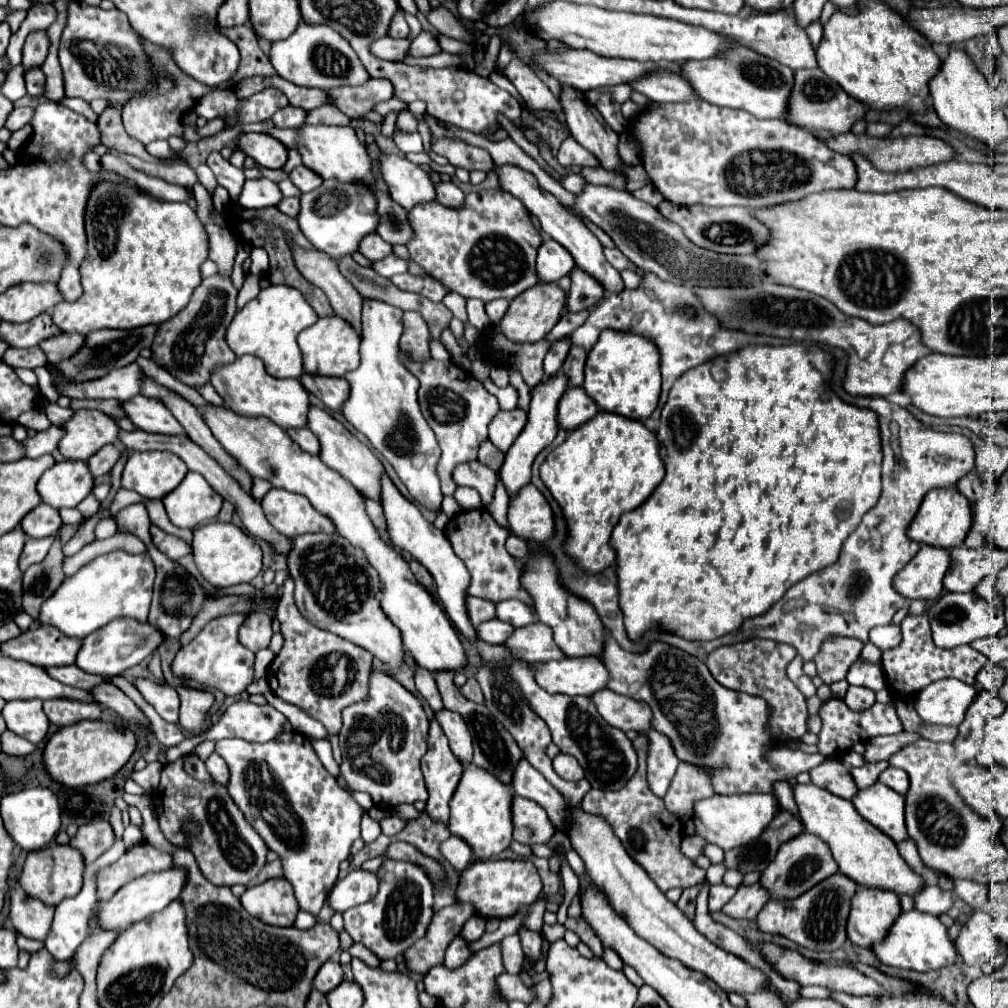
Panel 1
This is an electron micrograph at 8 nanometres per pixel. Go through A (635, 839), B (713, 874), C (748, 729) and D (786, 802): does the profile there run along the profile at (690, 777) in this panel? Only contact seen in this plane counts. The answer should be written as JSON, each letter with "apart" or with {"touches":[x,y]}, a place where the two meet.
{"A":{"touches":[671,811]},"B":"apart","C":{"touches":[705,767]},"D":"apart"}

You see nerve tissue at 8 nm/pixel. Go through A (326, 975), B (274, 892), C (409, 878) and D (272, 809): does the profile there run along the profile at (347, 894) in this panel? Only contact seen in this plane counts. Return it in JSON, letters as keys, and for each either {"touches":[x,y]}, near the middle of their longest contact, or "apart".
{"A":"apart","B":"apart","C":{"touches":[367,900]},"D":{"touches":[332,888]}}

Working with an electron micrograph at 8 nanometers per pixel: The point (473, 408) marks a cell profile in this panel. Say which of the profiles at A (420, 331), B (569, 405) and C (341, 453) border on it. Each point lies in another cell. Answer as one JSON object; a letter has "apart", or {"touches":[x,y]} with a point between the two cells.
{"A":{"touches":[411,357]},"B":"apart","C":"apart"}

